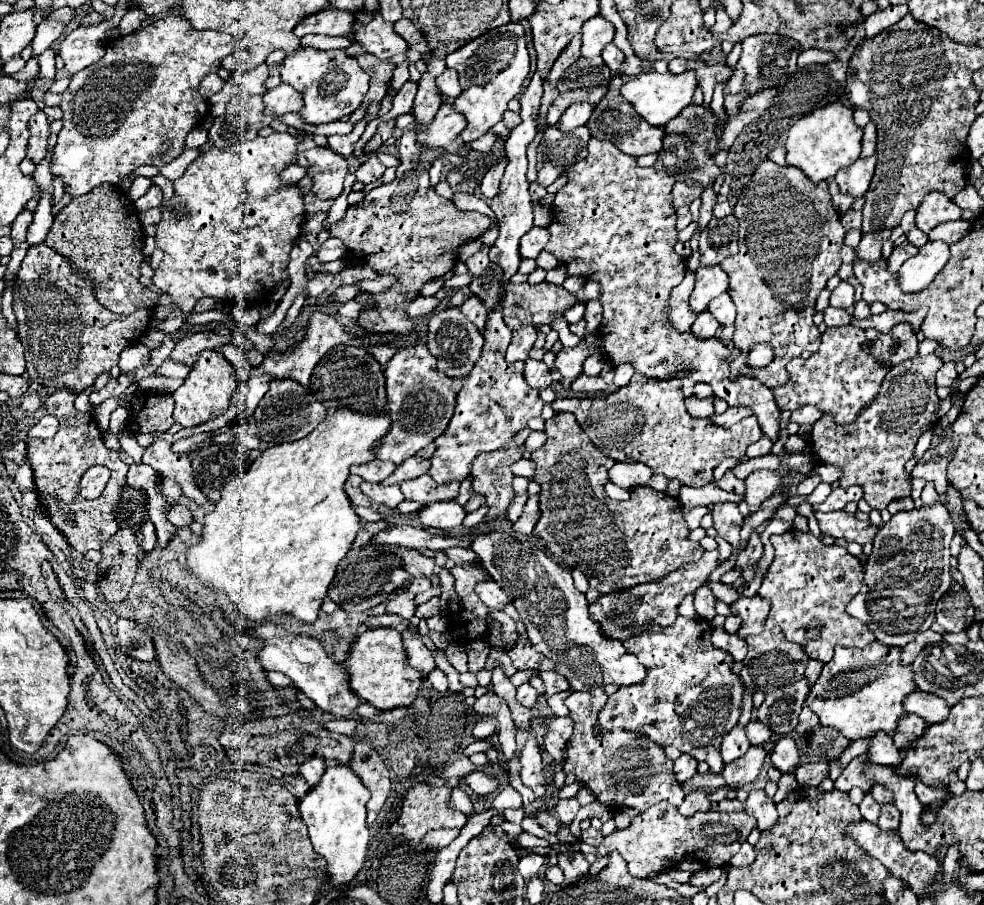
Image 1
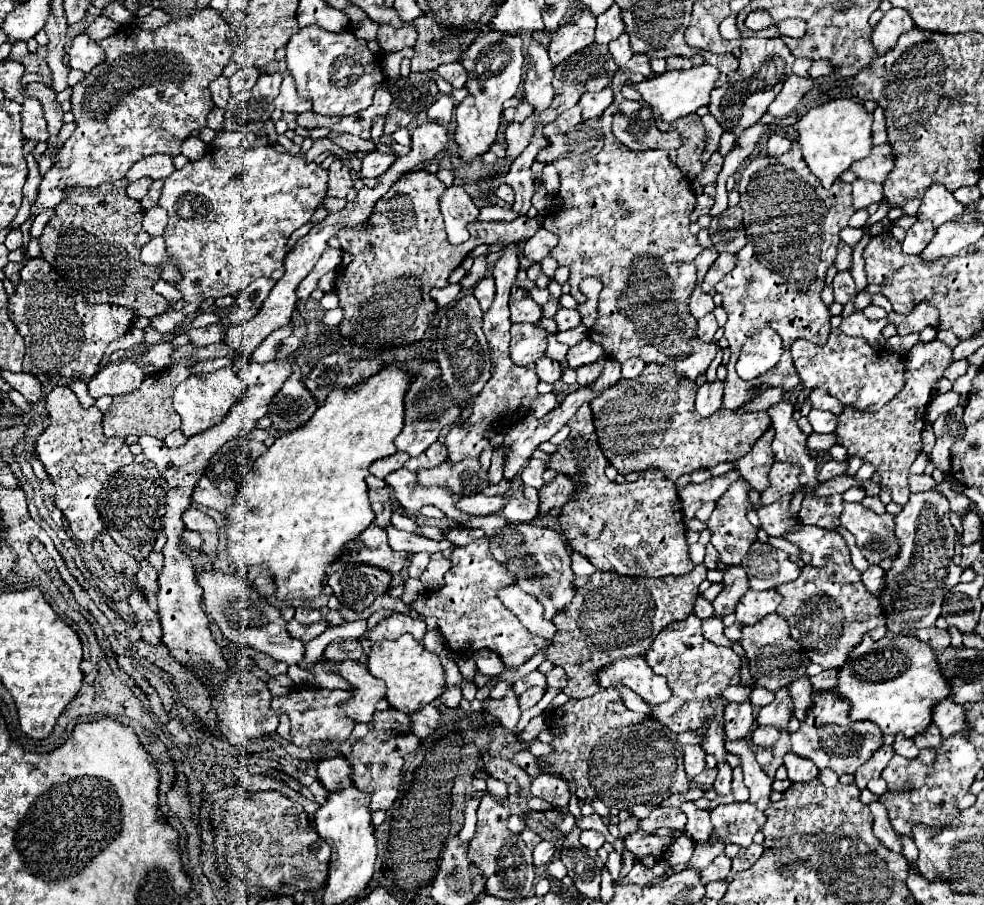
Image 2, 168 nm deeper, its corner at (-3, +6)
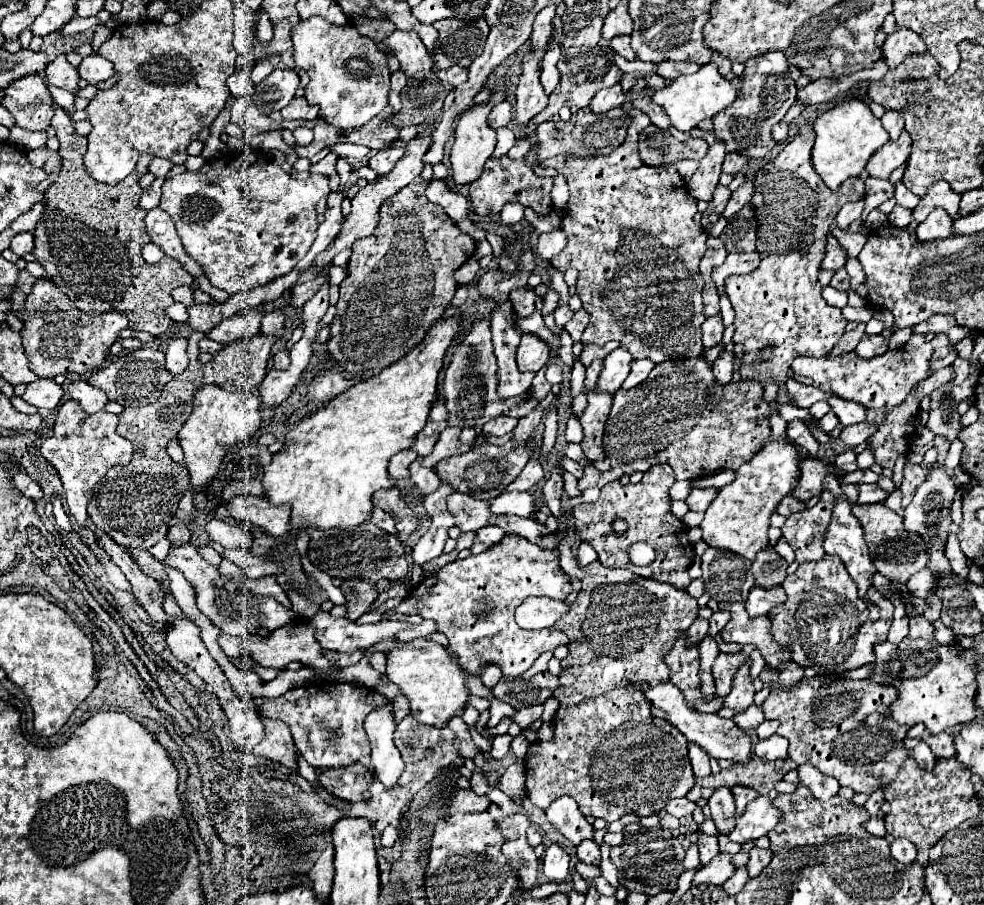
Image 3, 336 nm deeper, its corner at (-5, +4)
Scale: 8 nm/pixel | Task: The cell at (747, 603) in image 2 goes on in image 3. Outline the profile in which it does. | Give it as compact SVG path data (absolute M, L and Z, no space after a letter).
M755 584L749 592L749 598L745 602L745 610L749 612L751 618L759 616L759 614L767 614L773 606L785 602L785 592L781 586L775 588L761 588L759 584Z

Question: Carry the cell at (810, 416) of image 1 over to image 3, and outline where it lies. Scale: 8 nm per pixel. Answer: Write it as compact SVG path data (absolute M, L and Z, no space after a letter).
M833 396L833 398L829 398L827 402L829 402L831 410L837 414L839 422L841 422L843 426L861 424L861 422L865 422L865 418L867 418L867 410L863 408L863 404L847 402L847 400L839 398L839 396Z

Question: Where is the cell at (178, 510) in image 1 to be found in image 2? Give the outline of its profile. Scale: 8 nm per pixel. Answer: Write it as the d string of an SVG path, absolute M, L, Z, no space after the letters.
M193 506L183 512L183 522L185 522L185 528L197 530L197 532L215 532L217 530L217 524L213 522L213 518Z

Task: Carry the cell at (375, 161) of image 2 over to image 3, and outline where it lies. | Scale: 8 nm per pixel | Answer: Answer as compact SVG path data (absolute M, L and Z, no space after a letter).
M393 146L393 148L387 148L387 150L379 150L379 152L375 152L369 158L369 168L373 168L375 172L379 172L383 176L383 174L391 172L391 168L403 156L403 152L405 152L405 148L401 148L401 146Z

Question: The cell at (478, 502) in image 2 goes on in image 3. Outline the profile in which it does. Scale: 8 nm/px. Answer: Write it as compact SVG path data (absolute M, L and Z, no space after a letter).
M503 492L493 502L489 502L491 512L495 514L515 514L529 518L537 510L537 498L531 492Z

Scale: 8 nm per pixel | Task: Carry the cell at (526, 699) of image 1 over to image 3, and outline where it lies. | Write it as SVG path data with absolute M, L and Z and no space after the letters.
M535 704L535 706L531 706L531 708L523 708L523 710L513 712L511 720L513 720L515 724L519 724L521 730L523 730L523 728L531 726L537 718L541 718L541 714L543 714L543 704Z

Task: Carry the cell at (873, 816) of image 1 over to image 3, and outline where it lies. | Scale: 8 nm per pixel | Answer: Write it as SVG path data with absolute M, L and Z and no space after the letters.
M895 838L891 844L891 852L901 864L913 864L917 858L917 850L907 838Z

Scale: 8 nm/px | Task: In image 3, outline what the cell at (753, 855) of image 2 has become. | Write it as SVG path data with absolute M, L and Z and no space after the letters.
M753 848L749 852L749 862L747 862L747 872L749 872L749 878L755 878L759 876L767 864L771 862L773 858L773 852L771 850L761 850L761 848Z

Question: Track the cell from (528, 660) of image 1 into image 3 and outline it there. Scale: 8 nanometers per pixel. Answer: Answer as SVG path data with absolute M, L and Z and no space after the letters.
M551 474L545 480L543 496L559 524L561 568L567 576L575 576L583 582L579 598L571 604L571 612L555 624L569 636L569 656L561 662L563 670L553 698L561 704L579 704L583 698L599 696L627 684L657 686L661 682L669 682L665 656L697 618L697 600L669 584L629 574L629 570L607 568L601 562L591 562L589 566L579 568L571 552L571 544L565 538L567 526L559 520L563 496L563 478L559 474Z

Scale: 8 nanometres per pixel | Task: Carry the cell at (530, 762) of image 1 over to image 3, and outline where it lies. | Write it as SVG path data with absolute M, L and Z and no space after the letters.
M561 796L561 800L555 800L555 804L545 810L545 814L547 820L575 846L579 846L583 840L593 838L593 826L579 812L579 806L571 796Z

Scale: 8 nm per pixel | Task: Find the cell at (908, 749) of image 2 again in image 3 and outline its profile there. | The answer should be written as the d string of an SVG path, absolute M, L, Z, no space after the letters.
M923 740L911 750L911 756L913 756L913 760L917 760L917 764L923 770L933 770L937 764L937 756L931 752L931 748Z

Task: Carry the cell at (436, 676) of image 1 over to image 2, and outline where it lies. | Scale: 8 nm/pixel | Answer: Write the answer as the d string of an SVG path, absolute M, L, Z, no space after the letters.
M445 688L441 694L441 702L447 706L459 706L461 702L461 688Z

